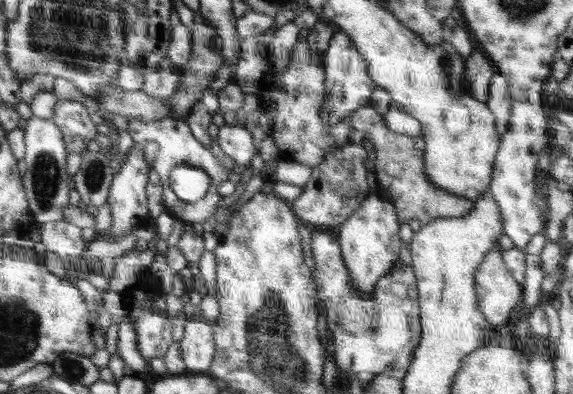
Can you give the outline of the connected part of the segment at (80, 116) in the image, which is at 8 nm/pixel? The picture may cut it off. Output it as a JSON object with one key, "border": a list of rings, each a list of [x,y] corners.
{"border":[[[61,99],[54,106],[51,120],[60,128],[68,152],[82,155],[97,131],[88,110],[79,102]]]}

